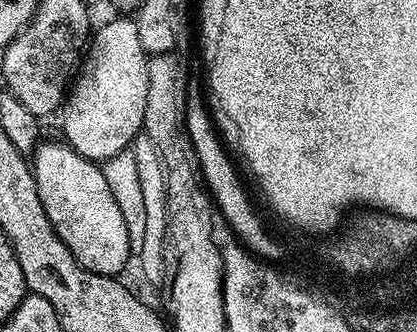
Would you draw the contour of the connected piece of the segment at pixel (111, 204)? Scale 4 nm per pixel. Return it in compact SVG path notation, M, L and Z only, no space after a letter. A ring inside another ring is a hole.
M42 140L31 159L33 178L51 219L51 227L75 255L83 267L104 277L117 277L120 269L131 261L128 247L127 225L115 196L107 185L102 166L79 155L64 140Z

